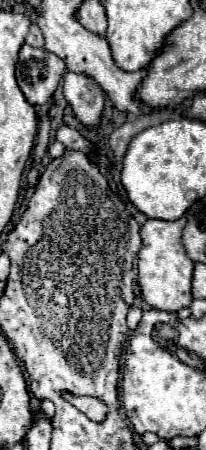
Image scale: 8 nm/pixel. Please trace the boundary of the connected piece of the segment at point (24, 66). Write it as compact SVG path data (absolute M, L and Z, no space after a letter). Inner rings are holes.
M24 43L16 65L16 81L26 101L30 105L44 105L56 91L64 69L66 65L60 57Z

